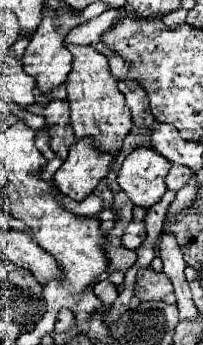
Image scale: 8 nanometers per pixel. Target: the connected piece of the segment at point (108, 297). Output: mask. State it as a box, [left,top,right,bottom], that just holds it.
[94,280,118,310]

